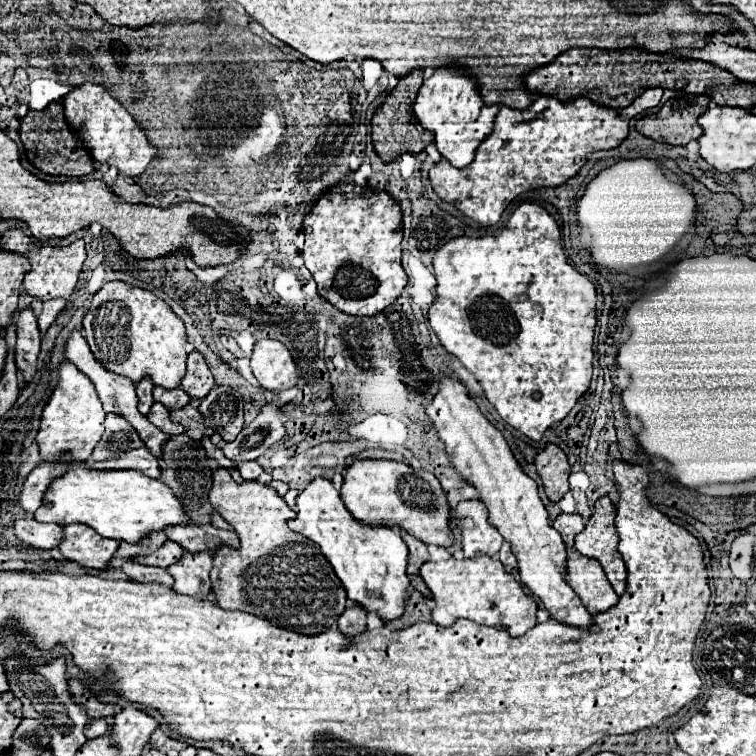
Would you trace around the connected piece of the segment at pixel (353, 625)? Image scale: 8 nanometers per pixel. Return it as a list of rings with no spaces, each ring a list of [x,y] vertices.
[[[350,605],[338,619],[338,629],[346,637],[354,637],[366,631],[366,613],[358,605]]]

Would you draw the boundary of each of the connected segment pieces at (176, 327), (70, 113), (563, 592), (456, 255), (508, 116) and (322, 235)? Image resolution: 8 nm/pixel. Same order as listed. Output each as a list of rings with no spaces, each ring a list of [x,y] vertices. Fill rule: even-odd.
[[[110,281],[106,283],[92,299],[90,311],[84,317],[84,337],[90,345],[90,351],[94,359],[108,371],[128,377],[130,381],[138,383],[144,377],[150,377],[154,385],[160,385],[164,389],[176,389],[182,381],[182,375],[186,375],[186,329],[180,317],[154,293],[126,285],[122,281]]]
[[[84,83],[64,97],[64,115],[68,125],[78,133],[78,139],[90,151],[90,157],[98,163],[116,167],[126,177],[138,177],[144,173],[156,149],[146,139],[144,131],[136,125],[132,115],[100,85]]]
[[[442,379],[438,395],[426,407],[426,415],[434,421],[456,471],[480,493],[482,503],[490,511],[490,523],[512,545],[512,553],[518,559],[520,581],[544,603],[552,619],[574,627],[590,627],[592,615],[564,581],[566,545],[550,525],[548,513],[538,497],[536,481],[522,471],[502,433],[478,411],[478,405],[458,379]]]
[[[522,203],[510,217],[510,221],[506,223],[506,227],[500,231],[500,235],[486,235],[486,237],[454,237],[450,239],[446,245],[442,245],[436,255],[434,255],[434,269],[436,269],[436,279],[438,279],[438,297],[432,303],[430,311],[428,311],[428,321],[430,327],[434,329],[436,337],[440,339],[442,347],[454,355],[482,385],[486,399],[494,405],[494,409],[500,413],[500,417],[512,425],[514,429],[522,431],[526,437],[540,441],[544,431],[554,425],[560,423],[570,409],[576,405],[576,401],[588,391],[590,381],[592,381],[592,362],[594,353],[592,346],[594,343],[594,330],[597,323],[596,317],[596,287],[592,285],[592,281],[584,275],[580,275],[576,269],[572,269],[566,261],[564,249],[562,249],[562,237],[560,237],[560,229],[556,225],[556,221],[550,217],[550,213],[536,205],[536,203]]]
[[[646,89],[626,109],[608,109],[590,103],[588,99],[574,99],[570,103],[562,103],[562,123],[558,125],[556,113],[550,117],[538,117],[538,113],[522,113],[518,109],[500,107],[494,131],[478,147],[476,159],[464,169],[456,169],[442,159],[430,169],[432,187],[442,201],[452,203],[470,219],[482,225],[496,225],[508,203],[520,193],[540,187],[558,187],[578,175],[590,153],[618,147],[628,135],[630,119],[656,107],[662,93],[664,89]]]
[[[354,183],[336,185],[326,191],[314,209],[304,219],[304,235],[306,243],[302,249],[302,257],[306,261],[308,271],[312,273],[318,293],[330,301],[336,309],[348,315],[378,315],[388,305],[392,305],[402,289],[406,287],[406,273],[402,269],[400,257],[400,241],[402,241],[402,209],[398,201],[388,191],[378,191],[372,187],[360,187]]]

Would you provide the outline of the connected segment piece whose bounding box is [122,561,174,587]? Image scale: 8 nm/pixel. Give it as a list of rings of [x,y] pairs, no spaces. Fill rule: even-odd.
[[[124,561],[122,571],[124,571],[132,581],[138,581],[138,583],[152,583],[152,581],[156,581],[156,583],[162,583],[162,585],[168,585],[168,587],[174,585],[174,579],[172,579],[172,575],[170,575],[166,569],[138,565],[136,561]]]

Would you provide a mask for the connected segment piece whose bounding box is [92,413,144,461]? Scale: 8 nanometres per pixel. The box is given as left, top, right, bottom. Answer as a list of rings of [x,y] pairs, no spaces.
[[[108,413],[104,425],[106,425],[106,431],[92,453],[94,461],[106,461],[106,459],[124,455],[124,453],[144,445],[144,441],[138,437],[138,433],[132,429],[132,425],[126,423],[124,417]]]

